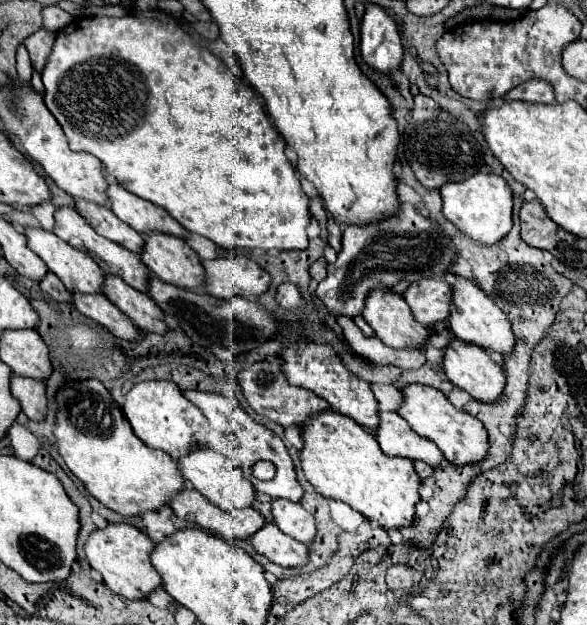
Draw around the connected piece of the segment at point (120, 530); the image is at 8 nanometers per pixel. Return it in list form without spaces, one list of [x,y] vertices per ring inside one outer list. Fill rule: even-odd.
[[[109,524],[103,530],[95,530],[87,544],[85,554],[89,558],[89,564],[93,570],[101,572],[103,582],[111,588],[111,592],[125,596],[129,600],[145,600],[153,590],[157,590],[163,580],[161,574],[151,564],[151,552],[155,544],[147,534],[143,534],[139,528],[131,524]]]

